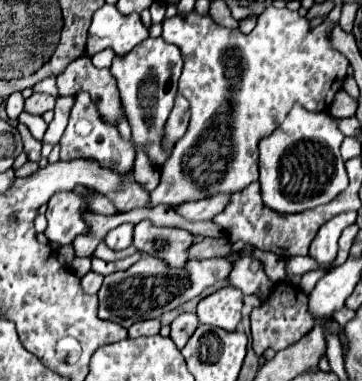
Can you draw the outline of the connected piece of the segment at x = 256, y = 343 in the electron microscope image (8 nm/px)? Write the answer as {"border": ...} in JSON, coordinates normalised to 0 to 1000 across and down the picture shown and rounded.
{"border":[[[785,738],[768,743],[768,753],[757,759],[751,780],[740,795],[718,801],[713,811],[702,811],[691,822],[691,843],[696,843],[696,911],[707,921],[707,932],[724,932],[735,916],[790,916],[801,906],[812,906],[823,890],[834,890],[851,869],[862,869],[862,858],[873,853],[867,837],[856,837],[851,806],[845,806],[845,774],[812,753],[807,743]]]}

